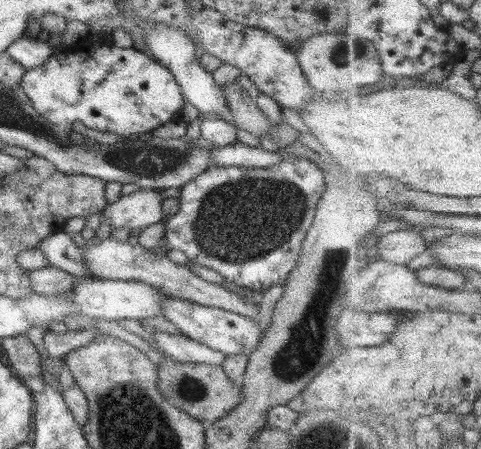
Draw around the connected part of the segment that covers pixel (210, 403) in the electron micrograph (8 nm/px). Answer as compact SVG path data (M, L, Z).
M162 354L157 365L157 388L164 399L180 410L186 411L198 420L214 422L224 418L242 402L242 389L228 378L222 365L176 362L174 358Z

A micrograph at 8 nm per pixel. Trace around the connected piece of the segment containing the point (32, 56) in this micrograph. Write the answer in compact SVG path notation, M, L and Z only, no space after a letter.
M22 34L16 42L12 42L6 52L18 64L21 64L25 69L34 68L44 64L50 56L55 54L54 47L50 46L48 42L42 42L37 38L29 37L27 34Z

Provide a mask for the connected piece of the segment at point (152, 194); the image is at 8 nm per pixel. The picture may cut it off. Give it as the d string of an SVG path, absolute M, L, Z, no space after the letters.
M140 189L121 196L118 202L110 204L101 212L102 224L110 224L115 229L144 229L161 222L164 198L155 189Z

